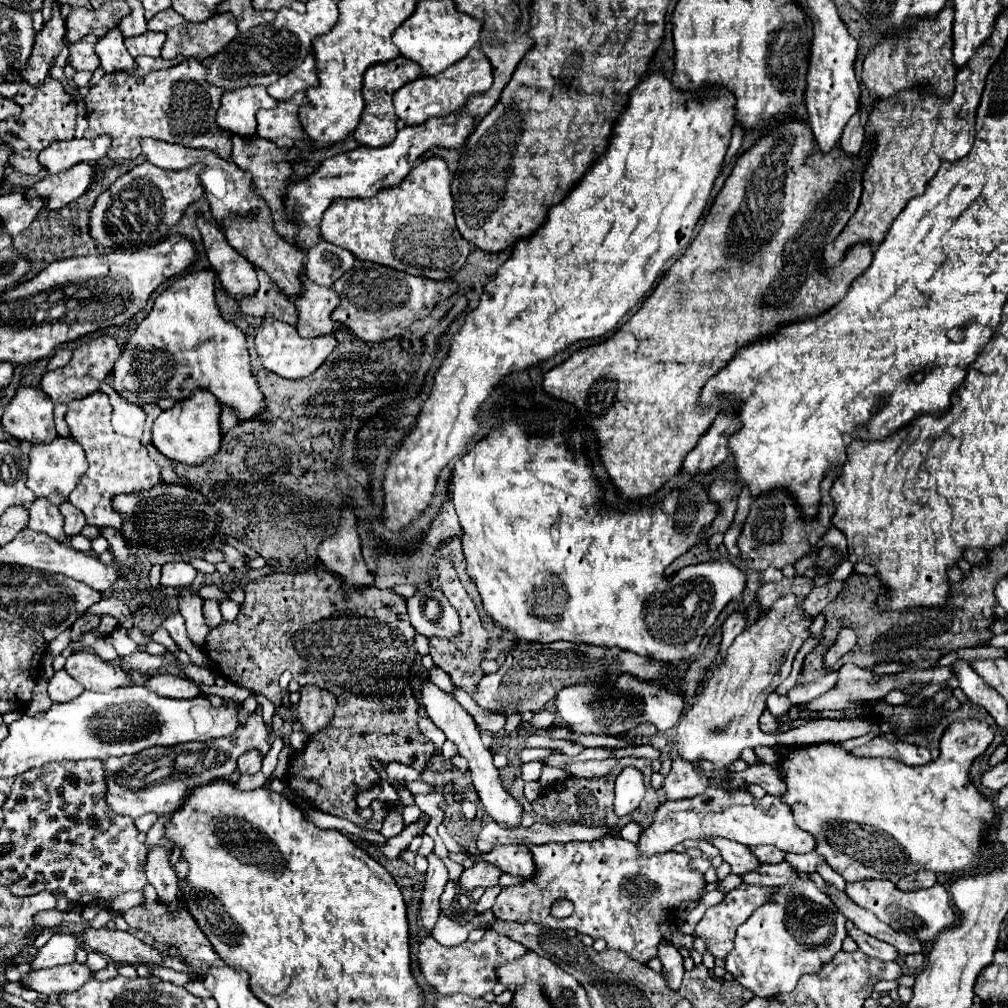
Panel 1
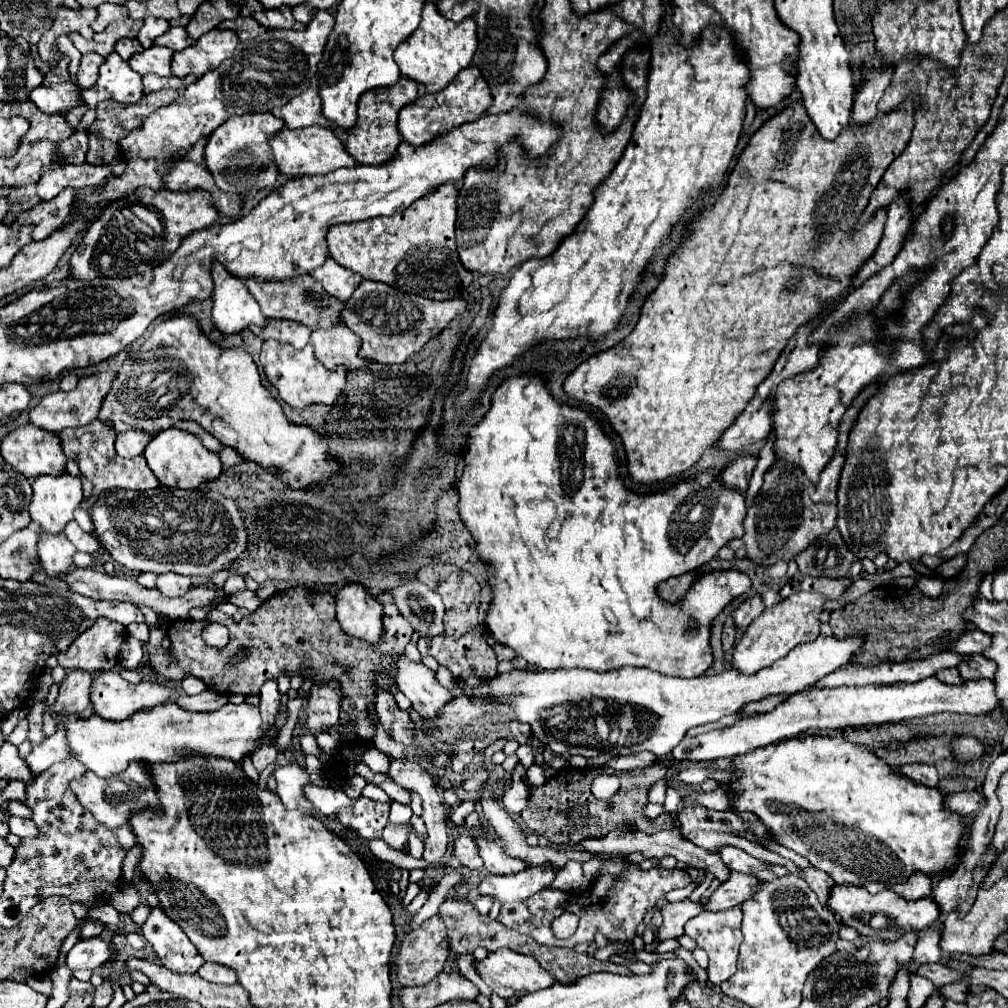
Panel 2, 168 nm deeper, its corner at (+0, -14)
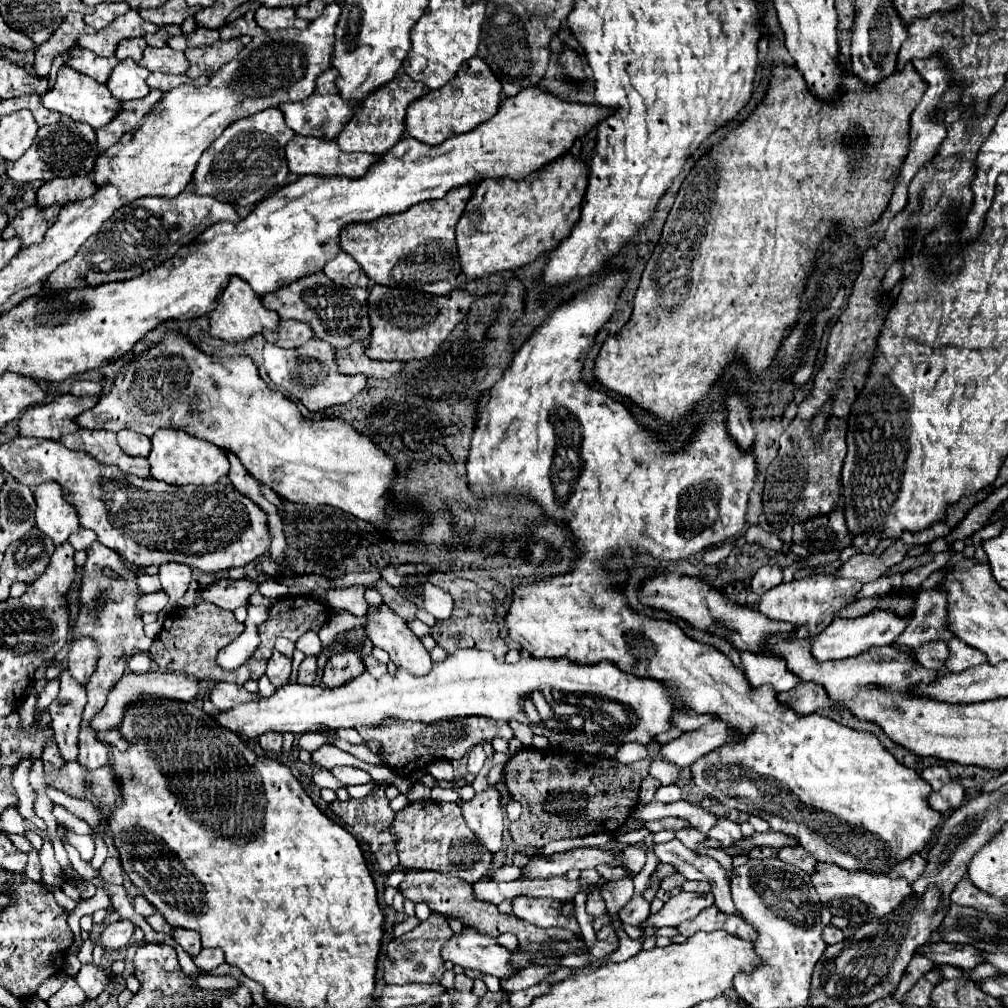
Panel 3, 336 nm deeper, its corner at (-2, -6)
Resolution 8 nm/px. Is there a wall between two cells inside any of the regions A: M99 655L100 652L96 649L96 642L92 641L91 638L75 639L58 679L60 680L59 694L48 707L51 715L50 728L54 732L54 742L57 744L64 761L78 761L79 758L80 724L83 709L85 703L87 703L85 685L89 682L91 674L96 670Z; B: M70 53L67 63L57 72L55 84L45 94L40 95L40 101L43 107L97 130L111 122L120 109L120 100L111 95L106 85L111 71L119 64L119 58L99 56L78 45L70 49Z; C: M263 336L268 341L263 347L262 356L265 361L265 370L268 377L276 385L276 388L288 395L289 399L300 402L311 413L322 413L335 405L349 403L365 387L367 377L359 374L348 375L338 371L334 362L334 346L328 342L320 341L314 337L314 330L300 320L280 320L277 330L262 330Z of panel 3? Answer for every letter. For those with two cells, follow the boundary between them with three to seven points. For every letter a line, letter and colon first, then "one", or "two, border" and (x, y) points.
A: two, border (64, 667), (73, 678), (84, 687)
B: two, border (66, 64), (80, 72), (86, 73), (96, 81), (105, 83)
C: two, border (314, 337), (297, 347), (290, 348), (281, 347), (268, 341)

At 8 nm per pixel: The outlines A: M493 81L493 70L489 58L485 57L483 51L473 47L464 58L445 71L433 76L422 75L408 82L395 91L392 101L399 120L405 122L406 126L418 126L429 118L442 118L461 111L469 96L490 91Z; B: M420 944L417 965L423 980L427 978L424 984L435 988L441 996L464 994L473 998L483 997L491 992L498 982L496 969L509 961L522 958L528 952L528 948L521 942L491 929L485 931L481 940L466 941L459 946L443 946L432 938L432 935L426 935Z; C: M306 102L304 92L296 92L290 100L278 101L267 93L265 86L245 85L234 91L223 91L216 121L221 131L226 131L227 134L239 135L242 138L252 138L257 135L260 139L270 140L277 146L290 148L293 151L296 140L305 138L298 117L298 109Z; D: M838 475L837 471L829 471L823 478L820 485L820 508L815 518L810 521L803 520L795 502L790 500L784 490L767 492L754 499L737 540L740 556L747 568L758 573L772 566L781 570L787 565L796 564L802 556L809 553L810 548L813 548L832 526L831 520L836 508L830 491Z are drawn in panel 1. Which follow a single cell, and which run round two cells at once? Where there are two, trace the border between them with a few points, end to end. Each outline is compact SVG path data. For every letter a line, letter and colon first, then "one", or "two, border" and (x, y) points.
A: one
B: one
C: two, border (278, 101), (274, 107), (261, 108), (255, 114), (256, 134)
D: one

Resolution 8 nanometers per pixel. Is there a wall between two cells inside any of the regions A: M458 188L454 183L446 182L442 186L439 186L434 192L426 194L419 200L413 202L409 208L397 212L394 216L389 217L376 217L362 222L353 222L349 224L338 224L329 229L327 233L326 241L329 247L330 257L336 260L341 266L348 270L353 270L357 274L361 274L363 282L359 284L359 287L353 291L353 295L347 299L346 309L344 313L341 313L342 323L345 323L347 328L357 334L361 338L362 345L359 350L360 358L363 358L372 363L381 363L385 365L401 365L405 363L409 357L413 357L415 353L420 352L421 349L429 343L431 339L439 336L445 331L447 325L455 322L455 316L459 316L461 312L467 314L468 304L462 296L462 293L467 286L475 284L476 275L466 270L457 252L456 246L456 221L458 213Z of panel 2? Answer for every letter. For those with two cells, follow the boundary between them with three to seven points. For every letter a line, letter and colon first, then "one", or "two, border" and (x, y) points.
A: two, border (363, 279), (382, 281), (406, 293), (419, 294), (435, 300), (462, 296)

